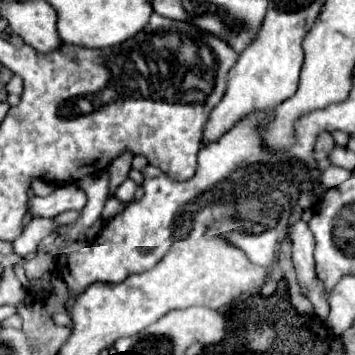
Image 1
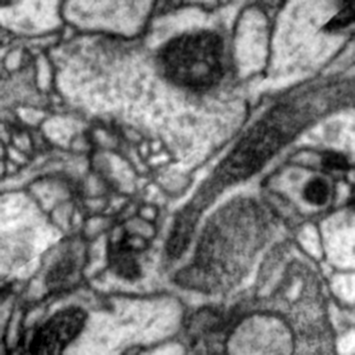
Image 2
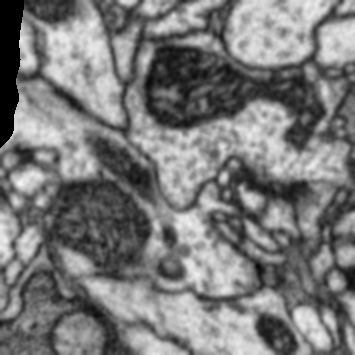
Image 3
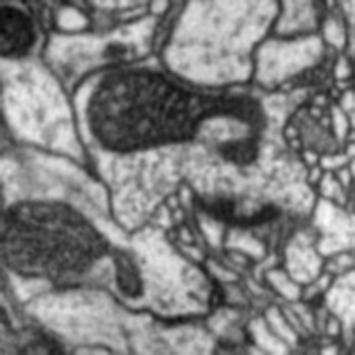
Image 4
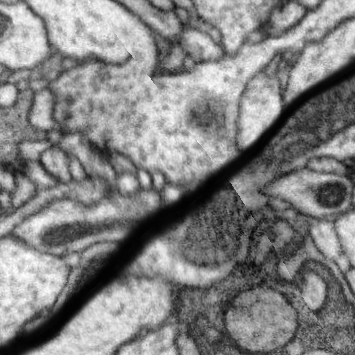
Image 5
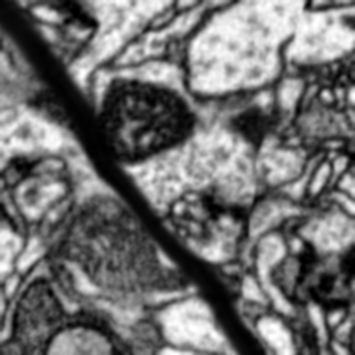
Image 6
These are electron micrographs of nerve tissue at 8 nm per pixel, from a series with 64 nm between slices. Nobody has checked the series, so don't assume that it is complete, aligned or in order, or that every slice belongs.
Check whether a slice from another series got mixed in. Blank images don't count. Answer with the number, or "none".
none

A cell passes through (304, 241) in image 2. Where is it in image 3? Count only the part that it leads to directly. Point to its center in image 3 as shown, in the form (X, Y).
(27, 247)

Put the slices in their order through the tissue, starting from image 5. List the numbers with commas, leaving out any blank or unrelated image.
5, 2, 6, 3, 4, 1

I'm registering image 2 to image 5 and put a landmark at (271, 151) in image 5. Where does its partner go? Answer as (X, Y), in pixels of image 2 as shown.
(252, 144)

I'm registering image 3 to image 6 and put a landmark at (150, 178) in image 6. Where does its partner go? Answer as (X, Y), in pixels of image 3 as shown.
(198, 139)

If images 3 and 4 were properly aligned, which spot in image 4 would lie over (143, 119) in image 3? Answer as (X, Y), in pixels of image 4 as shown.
(93, 141)

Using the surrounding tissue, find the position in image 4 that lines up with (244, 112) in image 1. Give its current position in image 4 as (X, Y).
(63, 161)

